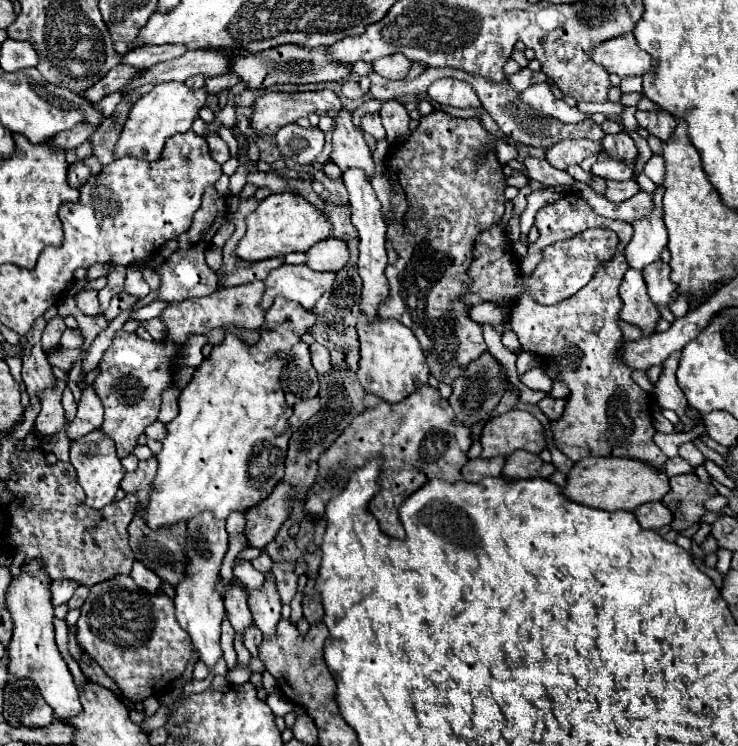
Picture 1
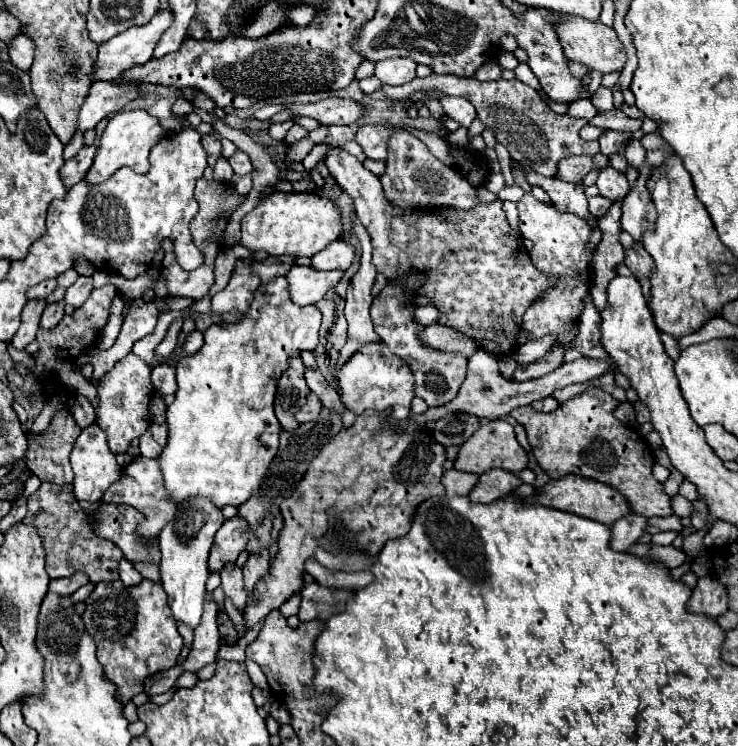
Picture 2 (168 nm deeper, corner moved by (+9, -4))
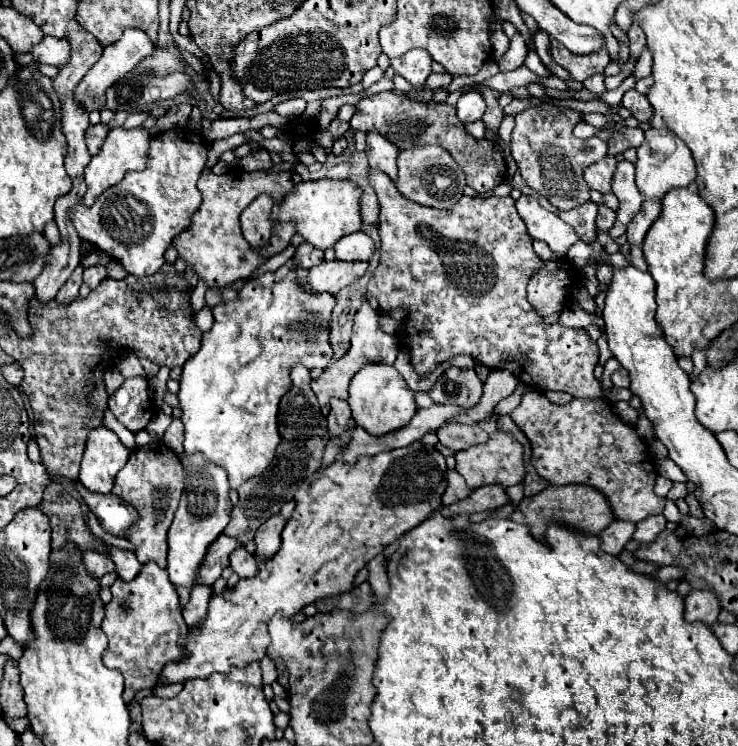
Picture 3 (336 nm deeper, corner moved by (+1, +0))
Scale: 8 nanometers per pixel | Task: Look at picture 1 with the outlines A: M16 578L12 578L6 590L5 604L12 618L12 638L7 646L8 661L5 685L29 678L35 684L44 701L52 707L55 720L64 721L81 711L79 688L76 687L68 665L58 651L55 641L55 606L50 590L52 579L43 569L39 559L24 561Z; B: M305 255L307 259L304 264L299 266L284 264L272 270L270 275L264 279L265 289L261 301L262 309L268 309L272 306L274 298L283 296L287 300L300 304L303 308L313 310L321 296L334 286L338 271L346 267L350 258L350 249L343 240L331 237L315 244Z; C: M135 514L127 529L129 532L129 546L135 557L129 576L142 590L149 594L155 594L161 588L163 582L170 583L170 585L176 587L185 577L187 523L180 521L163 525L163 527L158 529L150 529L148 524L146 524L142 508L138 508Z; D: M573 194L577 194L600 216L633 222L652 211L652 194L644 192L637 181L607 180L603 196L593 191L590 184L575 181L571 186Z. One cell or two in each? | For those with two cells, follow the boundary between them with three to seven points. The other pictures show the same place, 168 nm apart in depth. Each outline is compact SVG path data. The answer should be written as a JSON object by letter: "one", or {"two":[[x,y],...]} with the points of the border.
{"A":"one","B":{"two":[[304,263],[318,271],[328,270],[337,272]]},"C":{"two":[[135,561],[143,563],[164,581]]},"D":{"two":[[640,191],[628,199],[618,202],[610,201],[602,196]]}}

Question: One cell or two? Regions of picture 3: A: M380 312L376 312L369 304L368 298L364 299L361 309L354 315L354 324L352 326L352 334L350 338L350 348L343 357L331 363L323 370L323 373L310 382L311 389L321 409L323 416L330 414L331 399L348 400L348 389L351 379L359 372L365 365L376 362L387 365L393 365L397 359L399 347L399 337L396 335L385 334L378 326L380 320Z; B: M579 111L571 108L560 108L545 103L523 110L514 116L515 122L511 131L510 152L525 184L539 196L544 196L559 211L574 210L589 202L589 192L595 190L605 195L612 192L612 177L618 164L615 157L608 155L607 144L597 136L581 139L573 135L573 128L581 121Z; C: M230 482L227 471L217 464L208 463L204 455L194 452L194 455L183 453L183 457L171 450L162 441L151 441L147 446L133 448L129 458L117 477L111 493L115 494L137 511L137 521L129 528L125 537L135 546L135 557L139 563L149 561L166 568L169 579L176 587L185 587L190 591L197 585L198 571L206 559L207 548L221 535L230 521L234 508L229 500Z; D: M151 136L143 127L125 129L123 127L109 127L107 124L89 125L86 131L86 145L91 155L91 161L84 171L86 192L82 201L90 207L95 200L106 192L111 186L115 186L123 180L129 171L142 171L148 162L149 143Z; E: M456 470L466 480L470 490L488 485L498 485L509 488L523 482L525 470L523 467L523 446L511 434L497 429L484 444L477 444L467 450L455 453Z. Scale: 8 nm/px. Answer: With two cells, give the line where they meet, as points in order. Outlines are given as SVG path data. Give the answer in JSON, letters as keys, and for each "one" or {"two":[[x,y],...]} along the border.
{"A":"one","B":{"two":[[607,155],[595,163],[591,163],[583,171],[584,181],[591,189]]},"C":{"two":[[180,457],[179,460],[183,470],[183,487],[167,531],[166,567]]},"D":{"two":[[110,128],[98,151],[91,156]]},"E":"one"}

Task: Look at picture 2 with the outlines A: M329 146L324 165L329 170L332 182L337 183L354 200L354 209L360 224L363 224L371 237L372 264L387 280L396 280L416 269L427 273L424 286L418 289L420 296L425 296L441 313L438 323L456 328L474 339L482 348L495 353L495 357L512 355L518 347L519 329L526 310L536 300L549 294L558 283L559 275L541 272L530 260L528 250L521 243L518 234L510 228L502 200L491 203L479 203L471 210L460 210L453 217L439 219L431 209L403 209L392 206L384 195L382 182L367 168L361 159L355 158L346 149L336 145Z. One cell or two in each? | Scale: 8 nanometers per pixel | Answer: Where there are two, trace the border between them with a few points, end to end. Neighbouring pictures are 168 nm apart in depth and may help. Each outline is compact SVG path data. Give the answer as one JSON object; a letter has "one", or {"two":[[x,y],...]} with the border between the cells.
{"A":"one"}

